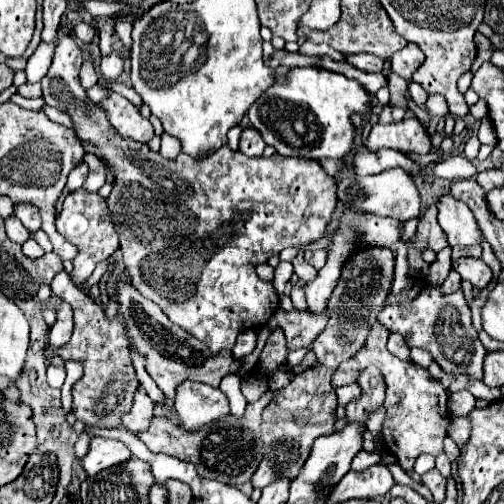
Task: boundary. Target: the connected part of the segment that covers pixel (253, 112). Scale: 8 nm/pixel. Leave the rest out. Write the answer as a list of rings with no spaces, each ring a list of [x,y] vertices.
[[[293,68],[285,80],[277,80],[261,98],[249,108],[251,126],[255,126],[263,140],[281,156],[301,158],[335,158],[343,160],[351,154],[355,142],[353,114],[365,116],[371,110],[371,94],[343,74],[325,68]]]

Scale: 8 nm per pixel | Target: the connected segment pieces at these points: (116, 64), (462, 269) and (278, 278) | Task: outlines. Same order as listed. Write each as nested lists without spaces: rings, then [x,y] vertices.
[[[109,54],[101,60],[101,76],[107,82],[115,82],[119,80],[119,76],[123,74],[123,60],[117,54]]]
[[[457,258],[453,262],[453,270],[457,270],[463,280],[469,280],[477,288],[485,288],[493,276],[491,268],[481,258]]]
[[[279,262],[279,266],[275,268],[275,280],[273,280],[273,288],[277,290],[279,296],[283,296],[285,284],[289,282],[291,274],[293,274],[293,266],[291,266],[291,262]]]

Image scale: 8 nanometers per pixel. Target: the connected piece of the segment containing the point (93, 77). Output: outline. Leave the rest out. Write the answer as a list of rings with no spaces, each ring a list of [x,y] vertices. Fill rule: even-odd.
[[[85,62],[85,64],[81,66],[79,77],[81,85],[85,90],[94,86],[98,81],[98,73],[95,68],[93,68],[93,64],[91,64],[91,62]]]

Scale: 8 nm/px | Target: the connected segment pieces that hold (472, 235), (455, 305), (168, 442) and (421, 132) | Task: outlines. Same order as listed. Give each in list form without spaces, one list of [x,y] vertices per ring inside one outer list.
[[[449,194],[439,198],[439,224],[447,232],[451,246],[481,244],[483,232],[469,206],[463,206],[463,202],[451,198]]]
[[[423,284],[419,294],[411,302],[385,308],[379,314],[379,320],[387,330],[399,332],[409,346],[425,348],[427,352],[431,352],[445,372],[483,378],[483,358],[487,350],[481,344],[475,328],[471,326],[471,310],[461,290],[445,296],[439,286]]]
[[[265,392],[265,396],[261,396],[257,402],[247,404],[247,410],[241,418],[227,414],[211,424],[205,424],[197,432],[191,432],[169,418],[155,416],[149,430],[145,430],[143,434],[137,434],[137,436],[147,444],[147,448],[151,452],[169,454],[179,460],[195,464],[199,476],[215,478],[217,482],[223,482],[227,486],[241,486],[251,480],[259,462],[263,460],[261,412],[267,406],[267,400],[271,400],[271,394],[273,392]]]
[[[405,118],[391,126],[375,124],[369,134],[369,150],[377,152],[381,148],[393,148],[413,154],[431,152],[429,130],[417,118]]]

